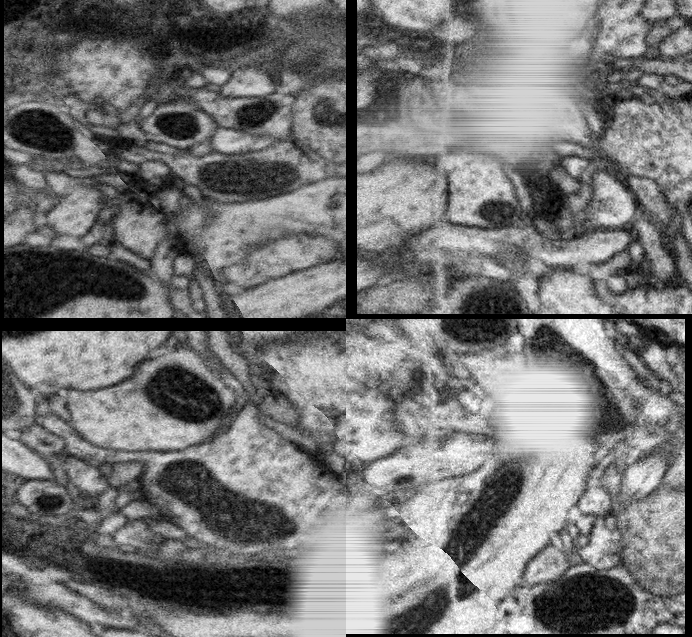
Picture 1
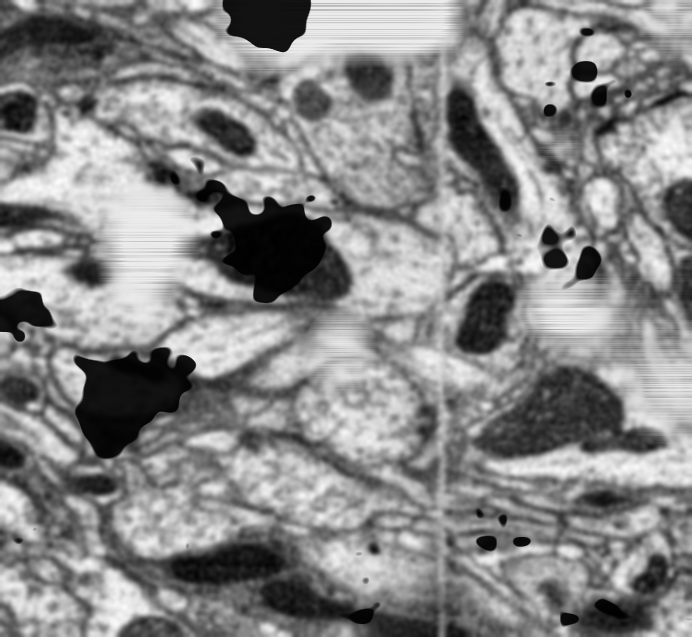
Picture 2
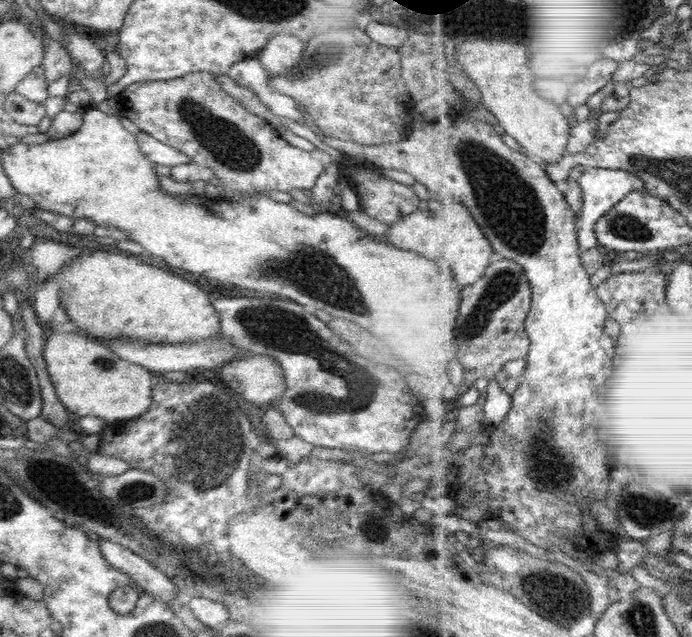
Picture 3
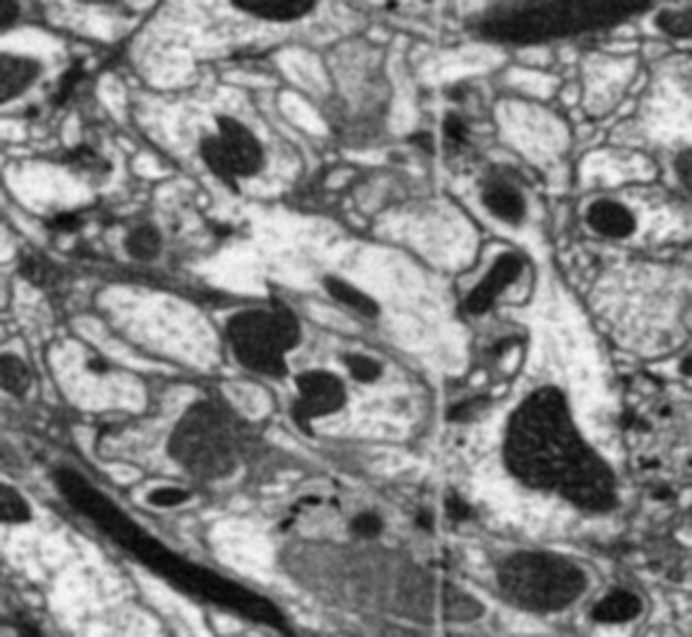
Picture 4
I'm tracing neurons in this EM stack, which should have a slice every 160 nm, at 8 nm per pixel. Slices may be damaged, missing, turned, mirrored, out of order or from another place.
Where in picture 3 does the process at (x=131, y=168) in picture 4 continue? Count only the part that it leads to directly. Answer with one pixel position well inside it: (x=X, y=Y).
(x=155, y=152)

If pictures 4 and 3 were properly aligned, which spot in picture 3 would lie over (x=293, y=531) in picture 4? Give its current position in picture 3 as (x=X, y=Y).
(x=289, y=517)

